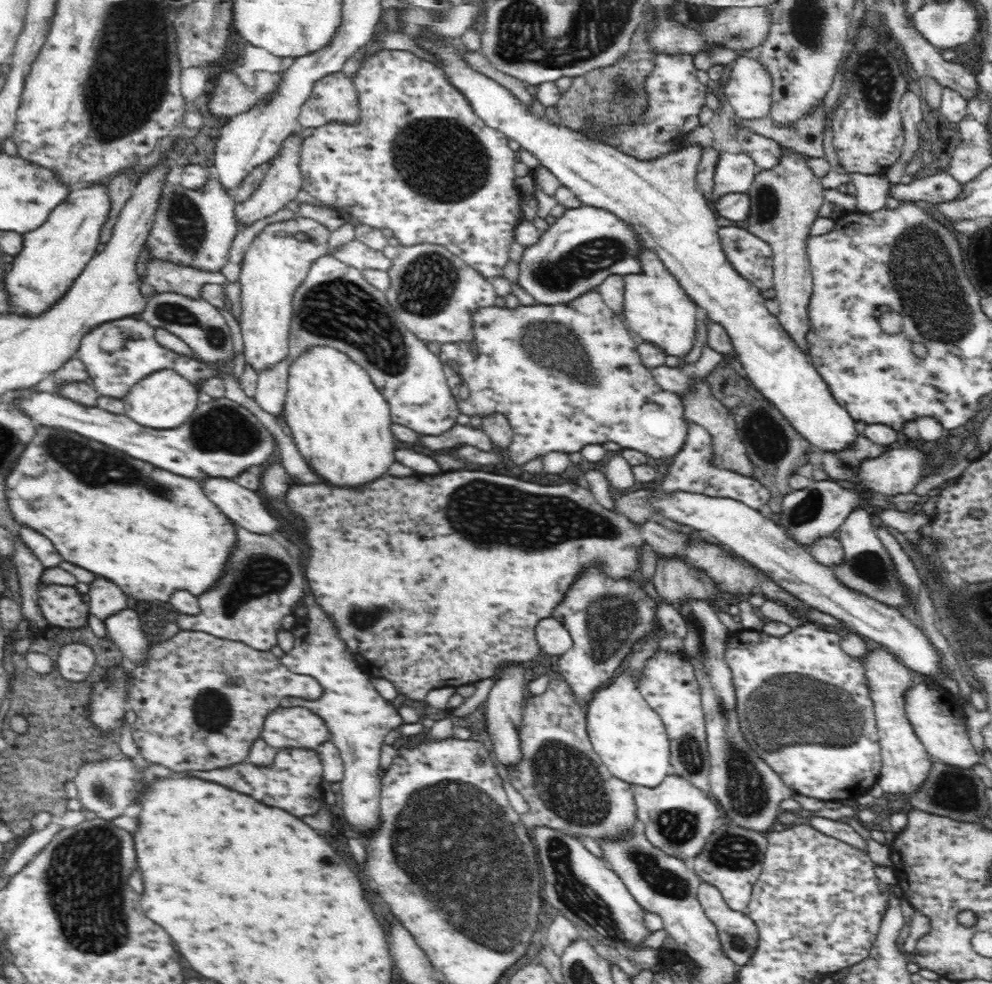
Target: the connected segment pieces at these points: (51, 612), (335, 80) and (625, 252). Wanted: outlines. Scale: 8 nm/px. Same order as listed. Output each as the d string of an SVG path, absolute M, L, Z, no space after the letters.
M37 585L37 606L52 626L74 628L88 626L89 605L80 599L73 586Z
M334 73L314 83L310 98L300 109L298 124L302 129L315 129L330 123L357 123L360 113L353 77Z
M588 205L580 208L566 209L565 213L556 221L540 231L535 243L526 245L519 260L518 283L534 298L537 304L558 305L568 304L584 293L598 289L610 276L638 274L640 260L638 254L644 246L638 236L629 228L626 221L621 220L615 213L608 209L596 208Z

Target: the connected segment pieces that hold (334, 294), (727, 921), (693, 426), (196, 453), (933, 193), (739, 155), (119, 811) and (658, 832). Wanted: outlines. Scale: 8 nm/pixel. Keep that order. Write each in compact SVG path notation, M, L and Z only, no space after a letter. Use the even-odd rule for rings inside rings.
M331 254L318 257L311 264L306 280L295 291L287 357L258 375L255 403L262 411L280 417L285 408L287 370L291 362L305 350L324 345L346 352L350 360L362 364L387 400L392 422L404 424L420 434L440 436L452 430L456 420L465 420L458 400L446 383L439 356L403 326L386 298L356 268ZM344 328L356 328L360 334L352 334L352 342L344 342Z
M702 881L699 901L706 916L717 927L721 952L739 967L749 962L757 947L758 929L746 912L730 910L722 894Z
M687 420L688 428L685 444L680 451L674 455L673 464L670 466L668 476L660 481L666 493L674 491L705 493L712 497L732 497L734 500L742 501L750 508L762 510L770 502L770 491L756 478L740 476L735 472L728 472L716 468L709 460L711 459L712 445L711 436L708 431L692 420Z
M32 393L16 397L11 402L20 406L20 411L36 426L55 430L72 431L106 446L118 448L132 458L138 458L195 480L204 478L232 478L254 464L264 464L274 452L276 444L272 433L266 428L256 428L256 416L238 402L225 396L212 399L208 404L200 403L190 419L178 428L154 430L143 427L124 414L113 414L102 408L84 406L55 393Z
M947 173L936 174L924 180L916 178L912 183L889 183L887 196L894 200L923 200L928 204L957 197L962 184Z
M720 151L714 173L714 199L722 195L747 193L759 170L756 161L744 151Z
M112 759L112 760L106 760L106 762L102 762L102 764L86 764L79 770L79 774L74 780L76 787L78 788L77 799L81 802L81 806L83 810L92 811L96 813L96 816L100 818L101 820L112 822L114 819L124 816L126 807L130 805L130 801L128 801L126 797L126 795L128 794L128 792L130 792L130 790L139 790L138 796L140 796L140 791L142 790L141 786L142 786L143 777L144 777L143 773L136 773L133 760L131 761L131 760L126 759L122 762L114 762L114 760Z
M670 772L669 776L656 788L634 786L635 808L638 822L646 826L646 838L663 854L674 855L679 859L696 856L704 842L712 834L714 822L720 818L720 808L710 800L710 796L702 796L698 787L690 786L690 782L682 776Z

